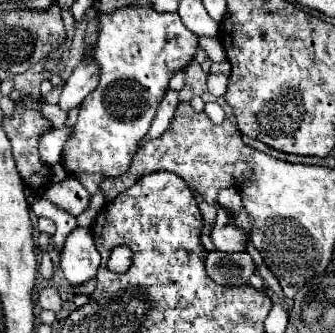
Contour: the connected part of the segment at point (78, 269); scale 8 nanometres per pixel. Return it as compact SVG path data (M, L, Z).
M75 228L61 252L61 268L71 286L85 284L95 278L101 264L101 254L95 248L93 236L87 228Z

